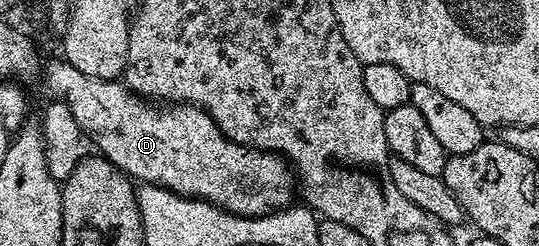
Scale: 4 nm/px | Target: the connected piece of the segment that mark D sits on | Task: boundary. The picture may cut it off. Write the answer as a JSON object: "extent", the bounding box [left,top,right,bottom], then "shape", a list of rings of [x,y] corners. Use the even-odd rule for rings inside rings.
{"extent":[42,58,296,216],"shape":[[[57,58],[58,60],[50,60],[42,68],[42,92],[54,102],[61,102],[68,106],[68,110],[72,110],[72,118],[76,118],[76,126],[80,126],[83,137],[87,141],[90,140],[95,144],[97,151],[105,156],[107,160],[111,160],[116,167],[127,176],[142,184],[155,184],[161,188],[167,188],[170,192],[175,192],[181,196],[193,196],[200,200],[207,200],[208,203],[216,205],[217,208],[226,208],[232,214],[237,216],[263,216],[264,214],[272,214],[278,212],[282,208],[289,208],[296,200],[296,176],[292,171],[291,165],[285,156],[280,156],[276,152],[262,152],[259,148],[251,148],[248,144],[238,144],[235,140],[230,140],[216,126],[216,122],[209,116],[204,109],[198,108],[195,104],[183,104],[181,102],[171,103],[169,106],[159,106],[157,103],[151,102],[141,96],[137,96],[135,92],[131,92],[125,83],[118,80],[100,80],[98,78],[88,78],[88,74],[80,74],[80,70],[76,70],[76,66],[72,66],[65,58]]]}

